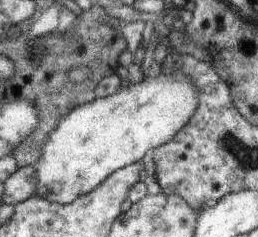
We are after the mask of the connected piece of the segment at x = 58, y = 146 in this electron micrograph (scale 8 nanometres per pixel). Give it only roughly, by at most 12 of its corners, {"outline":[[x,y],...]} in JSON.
{"outline":[[179,69],[75,107],[41,146],[35,195],[67,205],[190,123]]}

